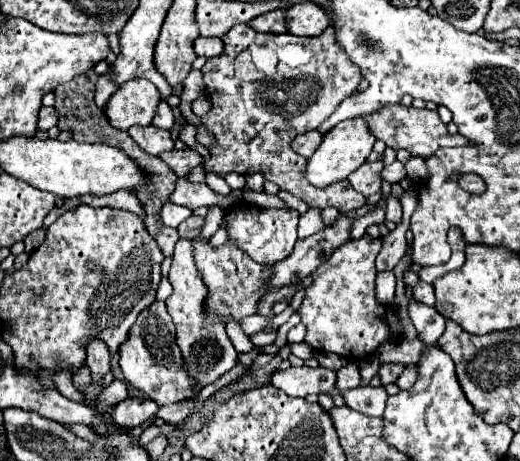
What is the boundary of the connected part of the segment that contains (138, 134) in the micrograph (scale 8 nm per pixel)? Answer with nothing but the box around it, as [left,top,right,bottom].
[129,126,173,156]

